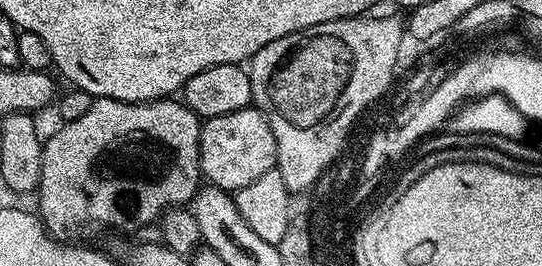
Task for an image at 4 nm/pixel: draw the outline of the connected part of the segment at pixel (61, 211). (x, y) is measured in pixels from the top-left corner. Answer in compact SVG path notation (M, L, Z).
M96 98L88 108L88 112L84 112L84 116L80 116L80 120L64 122L60 132L56 132L51 139L44 142L42 147L42 171L40 172L40 180L36 191L36 199L38 198L36 210L42 219L42 225L46 227L47 232L52 237L67 244L74 244L79 240L88 240L86 238L100 230L134 230L137 226L148 225L149 222L157 223L165 211L185 207L198 193L200 183L203 181L200 160L198 159L201 131L202 122L198 115L192 113L186 105L178 100L160 98L156 102L121 102L111 98Z

